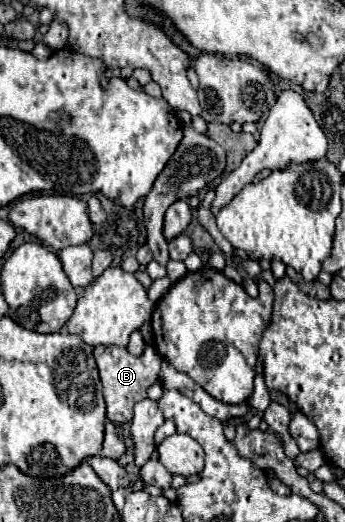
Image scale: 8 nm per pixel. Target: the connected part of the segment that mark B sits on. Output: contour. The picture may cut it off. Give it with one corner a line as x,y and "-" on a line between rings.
96,346
94,358
100,372
102,394
106,400
106,418
114,424
126,424
134,416
134,404
146,398
146,388
158,380
162,358
152,346
146,346
142,356
132,356
126,348
118,346

